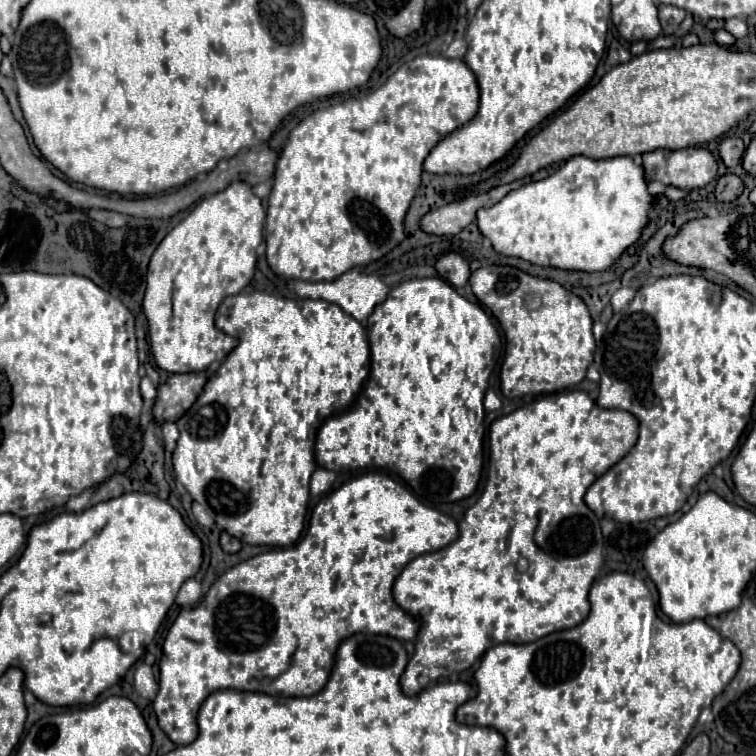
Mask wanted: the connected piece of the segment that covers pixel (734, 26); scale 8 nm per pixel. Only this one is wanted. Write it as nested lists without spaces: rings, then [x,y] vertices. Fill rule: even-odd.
[[[730,18],[724,26],[730,34],[734,34],[736,38],[744,38],[748,34],[748,24],[744,18]]]

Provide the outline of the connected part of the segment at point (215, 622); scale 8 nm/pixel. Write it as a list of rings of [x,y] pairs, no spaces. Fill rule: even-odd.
[[[364,474],[323,497],[312,512],[314,520],[306,536],[296,546],[270,550],[234,566],[212,584],[198,606],[182,610],[169,628],[159,661],[159,690],[154,710],[160,728],[174,744],[184,746],[196,740],[198,708],[210,692],[230,688],[268,692],[270,696],[314,696],[326,686],[336,650],[348,636],[370,632],[398,640],[416,638],[420,630],[418,618],[412,618],[394,602],[394,580],[420,554],[436,552],[454,542],[458,538],[458,524],[450,516],[418,502],[404,484],[382,474]]]

